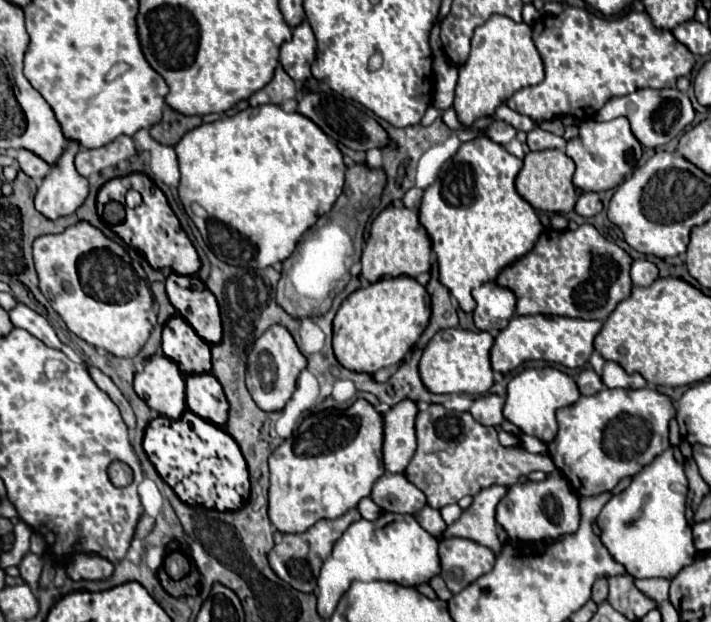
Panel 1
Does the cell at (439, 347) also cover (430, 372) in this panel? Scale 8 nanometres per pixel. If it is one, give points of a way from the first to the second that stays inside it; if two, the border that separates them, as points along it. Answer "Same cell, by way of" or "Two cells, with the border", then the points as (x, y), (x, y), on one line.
Same cell, by way of (427, 372)

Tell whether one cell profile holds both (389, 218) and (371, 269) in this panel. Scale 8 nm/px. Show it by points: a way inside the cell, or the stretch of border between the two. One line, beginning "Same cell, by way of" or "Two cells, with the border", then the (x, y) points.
Same cell, by way of (367, 266)

